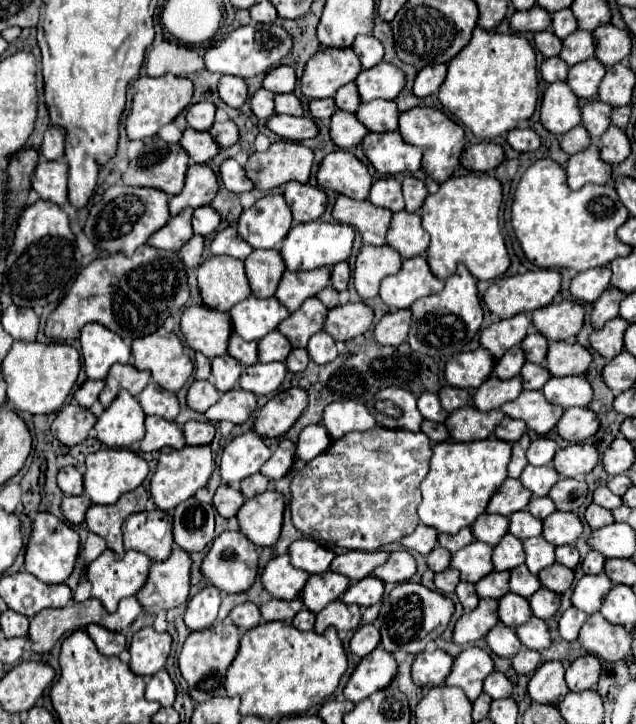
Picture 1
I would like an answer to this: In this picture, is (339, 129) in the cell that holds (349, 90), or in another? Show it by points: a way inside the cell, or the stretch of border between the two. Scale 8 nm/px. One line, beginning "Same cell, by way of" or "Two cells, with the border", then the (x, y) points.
Two cells, with the border (337, 109), (345, 110), (349, 113), (356, 113)

